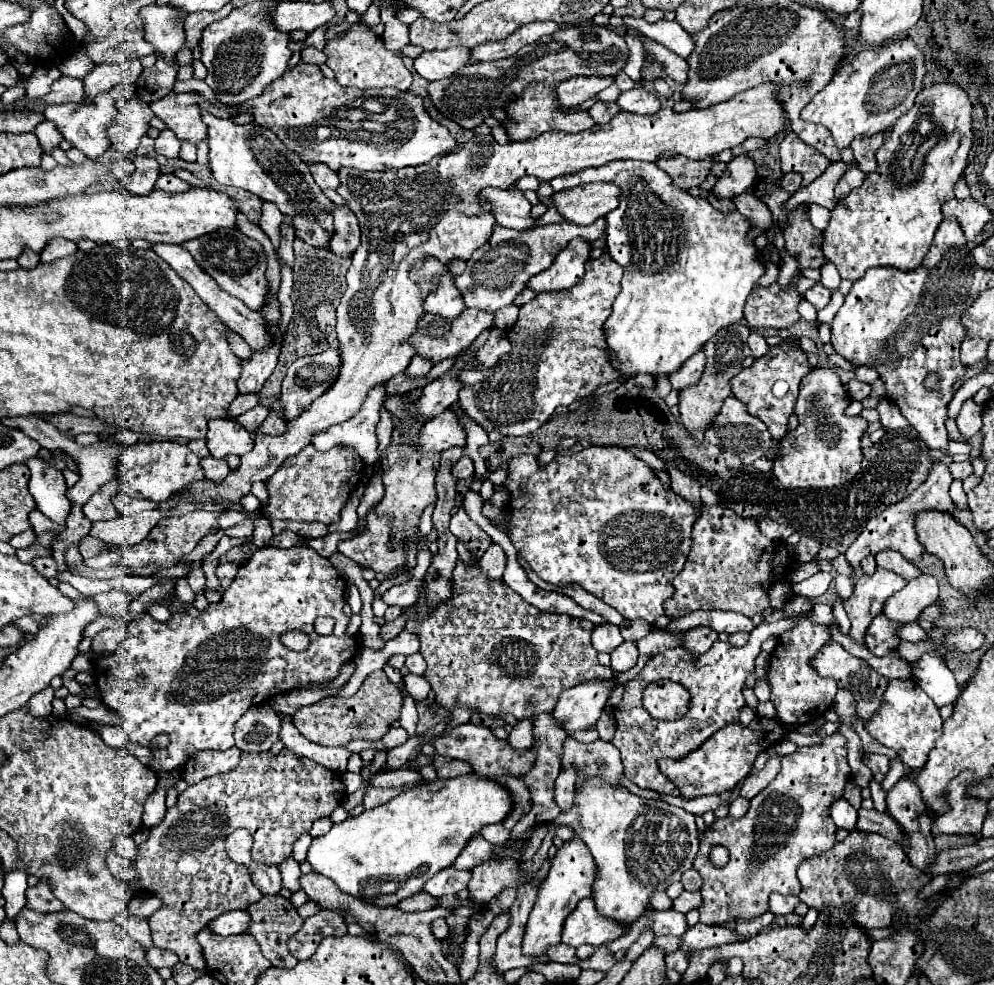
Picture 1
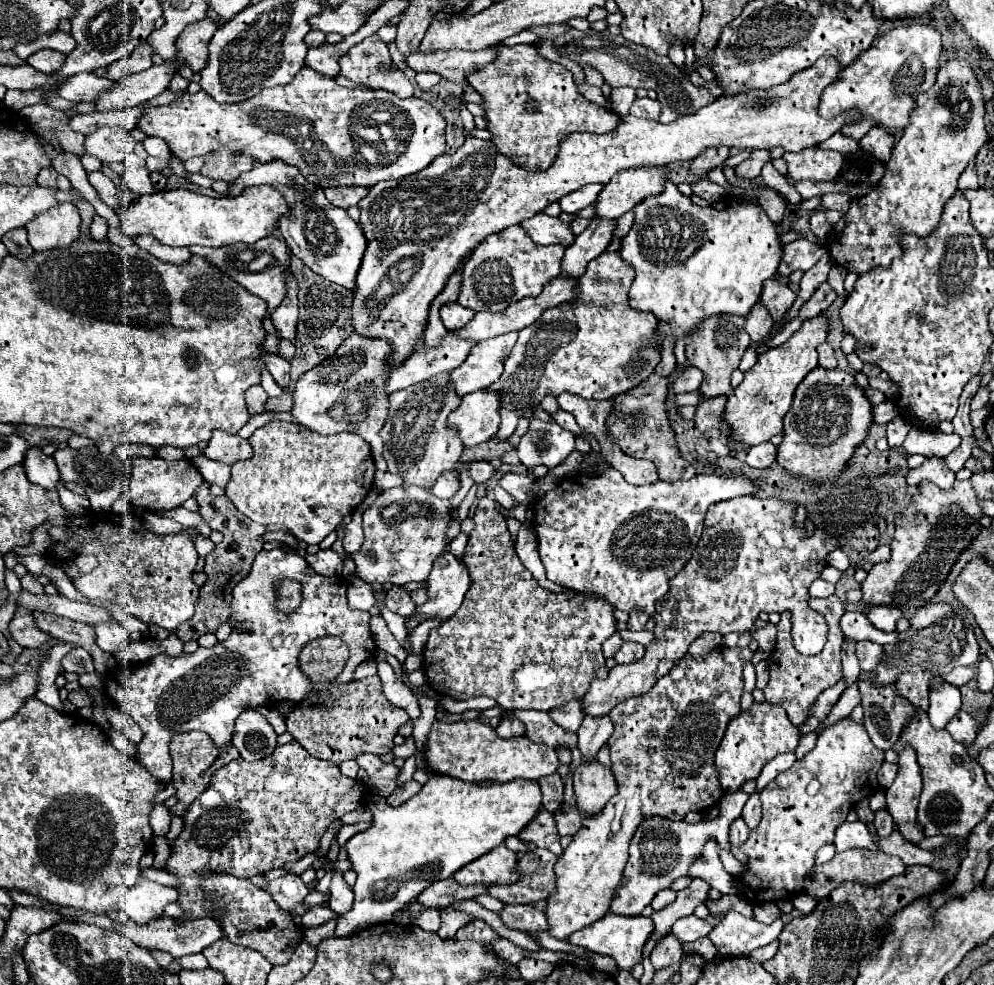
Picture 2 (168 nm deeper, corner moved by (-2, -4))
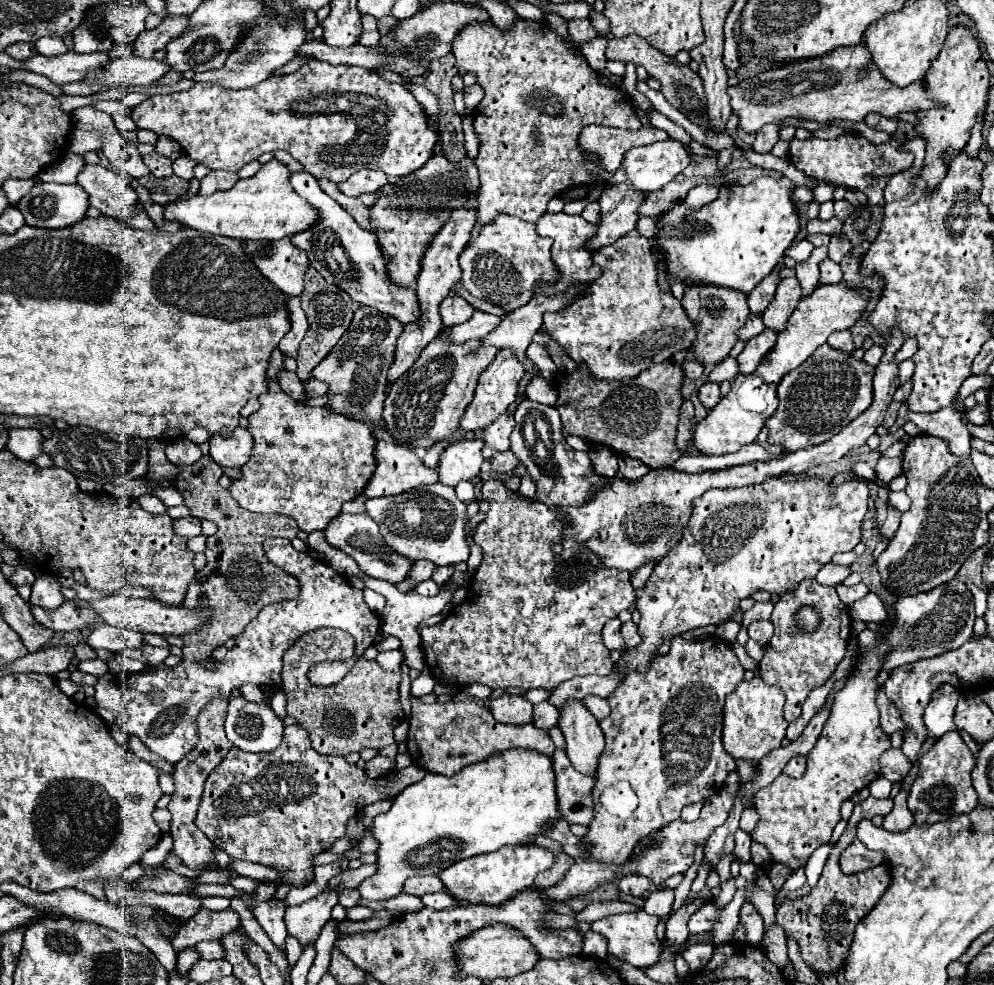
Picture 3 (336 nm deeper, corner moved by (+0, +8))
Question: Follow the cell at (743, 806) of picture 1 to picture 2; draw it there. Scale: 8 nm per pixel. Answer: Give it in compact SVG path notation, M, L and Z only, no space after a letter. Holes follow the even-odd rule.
M743 817L735 819L735 821L731 823L731 827L729 827L729 841L731 841L731 845L737 845L737 847L739 847L747 837L749 837L749 827L747 827L747 823L743 821Z

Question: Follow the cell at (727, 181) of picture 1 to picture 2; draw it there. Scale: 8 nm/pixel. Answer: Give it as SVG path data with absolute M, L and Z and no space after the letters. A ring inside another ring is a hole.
M753 151L749 159L745 159L743 163L739 163L735 167L735 175L741 179L755 179L761 173L761 167L769 161L769 151Z

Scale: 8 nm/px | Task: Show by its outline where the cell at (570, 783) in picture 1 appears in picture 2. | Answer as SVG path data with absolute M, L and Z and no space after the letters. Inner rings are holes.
M585 717L577 735L579 735L579 751L581 751L581 763L587 763L587 759L595 759L597 751L613 733L613 723L609 717Z

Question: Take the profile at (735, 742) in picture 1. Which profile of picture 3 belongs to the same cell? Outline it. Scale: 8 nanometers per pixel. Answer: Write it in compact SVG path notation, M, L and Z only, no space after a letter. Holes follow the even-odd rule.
M753 677L751 681L741 681L733 693L725 699L723 713L723 745L733 759L749 759L759 761L771 749L781 747L785 737L787 721L783 719L783 703L785 695L779 687L763 683L761 677Z

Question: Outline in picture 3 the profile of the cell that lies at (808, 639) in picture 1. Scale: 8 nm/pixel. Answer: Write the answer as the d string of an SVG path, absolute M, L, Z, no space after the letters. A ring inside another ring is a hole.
M803 579L789 595L781 595L771 613L771 623L775 633L771 641L765 645L765 655L759 663L759 675L767 685L777 685L783 689L785 701L785 719L791 723L801 715L801 707L807 695L821 687L825 679L833 675L837 665L841 663L849 639L849 611L847 605L837 597L835 587L825 587L815 579ZM797 607L813 607L817 615L821 615L821 623L813 631L799 631L795 623Z

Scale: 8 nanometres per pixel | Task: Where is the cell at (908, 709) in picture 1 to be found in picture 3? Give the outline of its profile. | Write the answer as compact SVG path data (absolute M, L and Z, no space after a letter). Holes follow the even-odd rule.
M951 731L943 735L931 749L921 757L921 771L913 781L907 807L915 817L915 823L937 823L959 813L969 813L977 805L977 793L971 783L971 771L975 767L975 757L961 739L959 733Z

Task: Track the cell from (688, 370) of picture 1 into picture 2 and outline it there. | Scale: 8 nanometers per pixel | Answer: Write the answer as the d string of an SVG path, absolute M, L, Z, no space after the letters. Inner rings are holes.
M685 365L679 373L679 377L673 381L673 391L675 393L685 393L685 391L697 391L703 381L703 373L697 367Z

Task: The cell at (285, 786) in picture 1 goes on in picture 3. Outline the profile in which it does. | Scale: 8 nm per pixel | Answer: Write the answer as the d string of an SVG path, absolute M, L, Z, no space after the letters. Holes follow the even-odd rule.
M291 725L285 727L283 743L275 751L247 753L231 747L227 757L219 763L219 767L213 769L213 773L205 781L203 801L199 805L195 823L219 849L227 851L233 859L245 859L273 867L283 873L283 883L303 887L315 877L313 857L329 851L333 843L347 833L347 823L351 817L355 817L363 807L375 801L395 799L405 787L421 781L423 777L425 771L421 771L421 767L409 765L381 779L371 779L363 769L347 763L343 757L319 755L309 743L309 733L301 725Z

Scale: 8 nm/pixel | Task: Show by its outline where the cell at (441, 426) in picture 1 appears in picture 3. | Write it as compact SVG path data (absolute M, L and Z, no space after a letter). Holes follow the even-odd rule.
M499 351L497 359L479 377L479 385L475 389L475 397L469 403L465 415L461 417L461 429L477 431L477 429L485 429L489 423L493 423L517 399L519 381L523 377L525 377L525 365L517 359L515 351Z

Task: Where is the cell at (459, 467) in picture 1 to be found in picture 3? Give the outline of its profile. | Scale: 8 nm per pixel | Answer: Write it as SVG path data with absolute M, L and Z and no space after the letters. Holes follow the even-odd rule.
M511 451L497 453L497 455L491 459L491 469L493 469L495 473L509 473L509 471L513 471L517 465L521 465L521 461L519 461L517 455L511 453Z

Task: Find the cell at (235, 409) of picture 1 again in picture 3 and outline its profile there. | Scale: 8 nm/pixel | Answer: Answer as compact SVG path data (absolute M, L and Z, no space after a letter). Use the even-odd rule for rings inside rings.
M311 379L305 383L305 391L309 397L321 397L321 395L327 395L329 391L329 385L327 383L321 383L317 379Z

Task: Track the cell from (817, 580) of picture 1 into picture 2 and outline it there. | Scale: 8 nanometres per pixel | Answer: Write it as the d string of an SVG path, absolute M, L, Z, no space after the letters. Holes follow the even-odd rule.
M817 579L809 587L809 595L811 597L829 597L829 595L833 595L833 591L835 591L835 585L831 585L831 583L823 581L823 579Z

